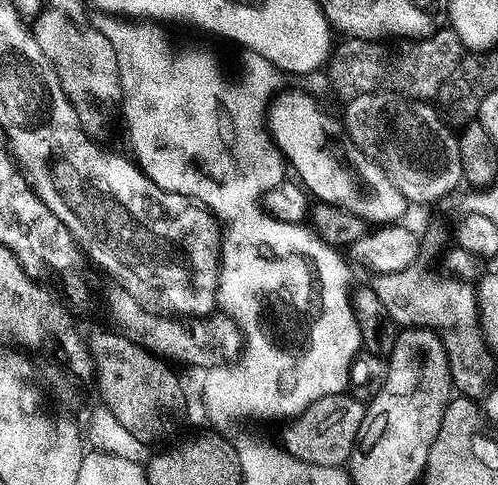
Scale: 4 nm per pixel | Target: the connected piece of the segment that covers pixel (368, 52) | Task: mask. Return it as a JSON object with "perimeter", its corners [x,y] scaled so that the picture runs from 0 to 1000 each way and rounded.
{"perimeter":[[[906,58],[878,60],[873,70],[857,78],[795,82],[785,93],[763,82],[699,78],[685,95],[681,89],[673,97],[655,155],[691,206],[765,190],[867,206],[882,196],[888,173],[904,165],[904,148],[920,140],[934,109],[936,101]]]}

